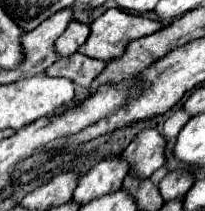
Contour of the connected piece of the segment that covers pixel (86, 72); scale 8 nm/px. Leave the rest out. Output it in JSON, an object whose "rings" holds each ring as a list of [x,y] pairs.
{"rings":[[[72,53],[68,57],[60,57],[54,65],[46,69],[46,75],[50,77],[66,77],[78,87],[88,87],[90,81],[96,79],[100,69],[104,69],[104,61],[84,57],[82,53]]]}

